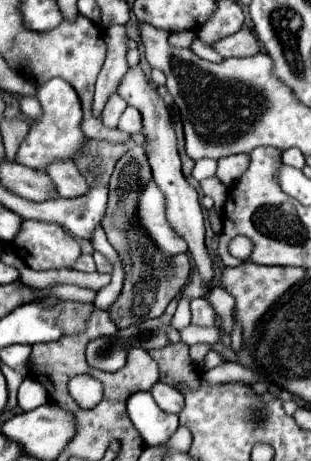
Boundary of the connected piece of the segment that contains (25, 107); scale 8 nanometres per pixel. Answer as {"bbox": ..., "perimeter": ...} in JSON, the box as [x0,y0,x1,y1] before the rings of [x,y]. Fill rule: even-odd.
{"bbox":[18,96,42,118],"perimeter":[[[18,96],[18,102],[20,102],[20,110],[28,116],[28,118],[38,118],[40,116],[40,112],[42,112],[42,108],[40,108],[40,104],[38,104],[38,100],[34,98],[34,96]]]}

